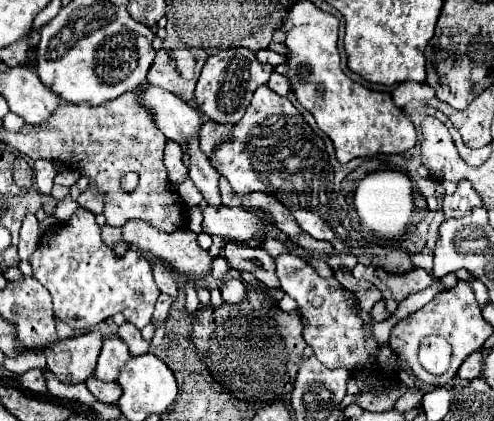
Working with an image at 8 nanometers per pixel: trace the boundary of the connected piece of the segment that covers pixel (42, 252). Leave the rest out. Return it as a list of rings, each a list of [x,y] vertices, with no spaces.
[[[79,207],[69,221],[41,237],[39,249],[29,259],[33,277],[51,293],[55,317],[73,329],[97,325],[115,313],[123,313],[129,323],[143,329],[151,321],[159,297],[151,265],[143,255],[131,249],[125,251],[125,255],[117,255],[101,241],[99,231],[101,227],[93,213]]]

